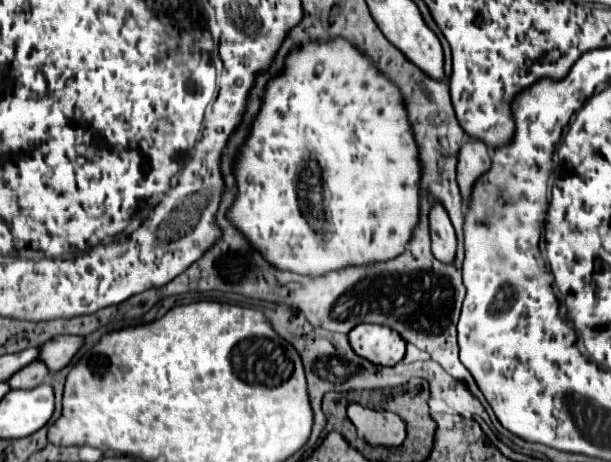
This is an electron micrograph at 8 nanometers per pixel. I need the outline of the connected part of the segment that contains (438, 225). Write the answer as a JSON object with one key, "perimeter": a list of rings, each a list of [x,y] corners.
{"perimeter":[[[432,200],[430,208],[430,236],[432,236],[432,254],[442,262],[452,262],[456,256],[456,236],[452,222],[442,206],[442,202]]]}

